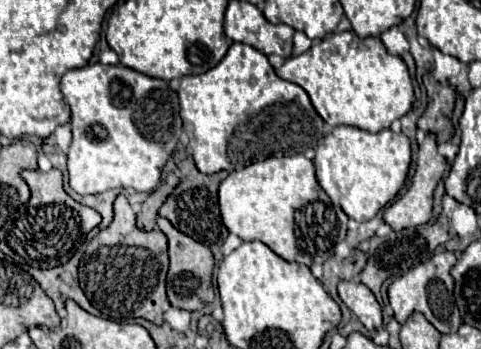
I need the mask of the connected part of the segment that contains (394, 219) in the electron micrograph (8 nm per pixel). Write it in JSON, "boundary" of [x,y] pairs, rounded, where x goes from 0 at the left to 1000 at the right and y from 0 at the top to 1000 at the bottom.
{"boundary":[[[886,384],[886,401],[873,413],[869,430],[869,470],[865,470],[865,499],[848,533],[848,550],[840,562],[832,562],[823,579],[815,579],[802,602],[798,602],[798,630],[819,653],[819,659],[836,659],[836,653],[861,653],[873,642],[886,642],[898,619],[898,556],[906,527],[915,521],[915,510],[923,504],[927,487],[927,453],[911,441],[911,413],[906,413],[906,390],[902,384]]]}

